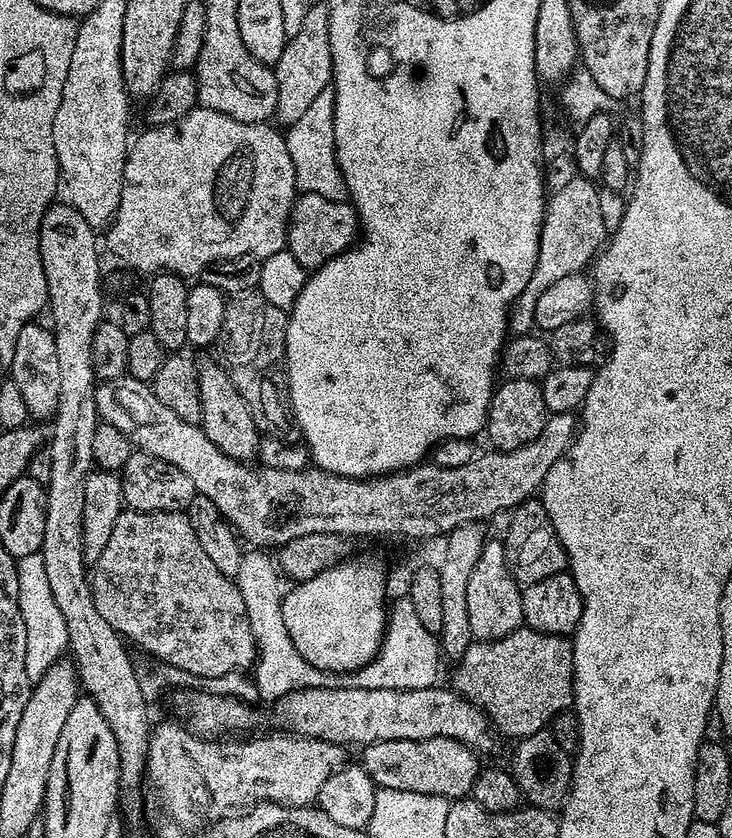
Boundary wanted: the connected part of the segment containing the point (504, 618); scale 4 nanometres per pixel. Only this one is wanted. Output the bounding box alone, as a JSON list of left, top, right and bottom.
[466,539,524,641]

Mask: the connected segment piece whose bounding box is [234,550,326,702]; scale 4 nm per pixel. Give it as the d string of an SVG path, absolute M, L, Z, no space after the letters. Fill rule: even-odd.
M250 550L244 552L242 562L238 566L238 574L234 577L242 598L246 602L246 614L250 622L250 630L254 634L254 642L256 643L256 663L254 665L254 673L256 672L256 692L264 700L275 702L281 700L288 692L296 692L300 688L323 688L326 684L325 673L319 672L314 666L310 666L310 662L306 662L306 658L302 658L302 654L298 654L298 650L294 646L294 642L290 642L290 634L286 630L286 622L282 618L282 606L284 605L284 597L286 588L280 585L282 581L282 573L273 557L267 556L267 551Z

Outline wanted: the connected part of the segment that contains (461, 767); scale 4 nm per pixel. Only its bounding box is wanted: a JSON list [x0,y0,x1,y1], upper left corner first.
[362,738,482,798]

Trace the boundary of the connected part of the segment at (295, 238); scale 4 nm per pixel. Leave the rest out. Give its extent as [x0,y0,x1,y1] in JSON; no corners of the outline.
[286,192,362,270]

